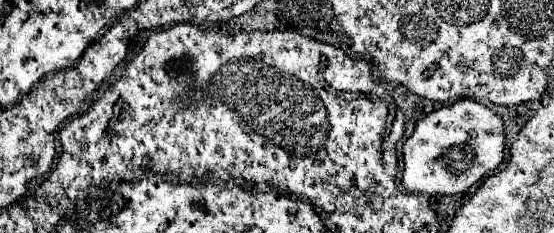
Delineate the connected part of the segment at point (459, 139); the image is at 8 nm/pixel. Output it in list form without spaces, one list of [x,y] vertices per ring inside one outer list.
[[[463,98],[449,106],[433,110],[415,126],[413,136],[403,144],[405,170],[403,170],[401,184],[407,192],[413,192],[413,194],[463,194],[475,182],[487,178],[489,172],[497,170],[497,166],[503,162],[503,152],[505,152],[503,120],[487,106],[475,100]]]

